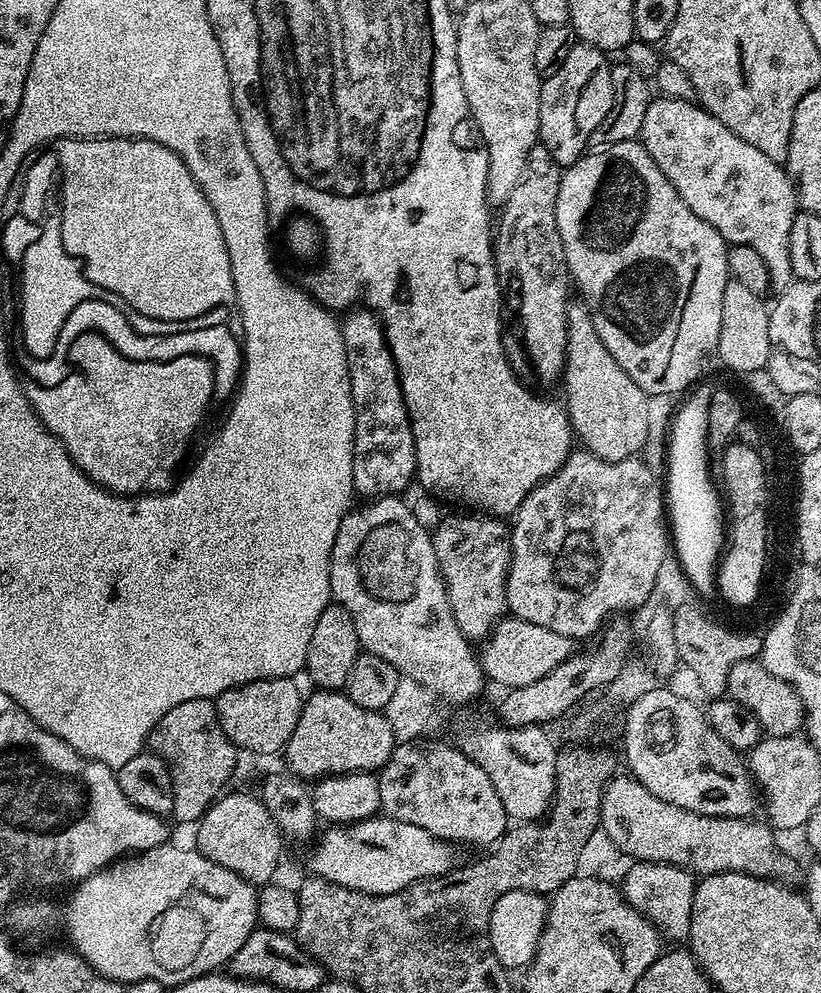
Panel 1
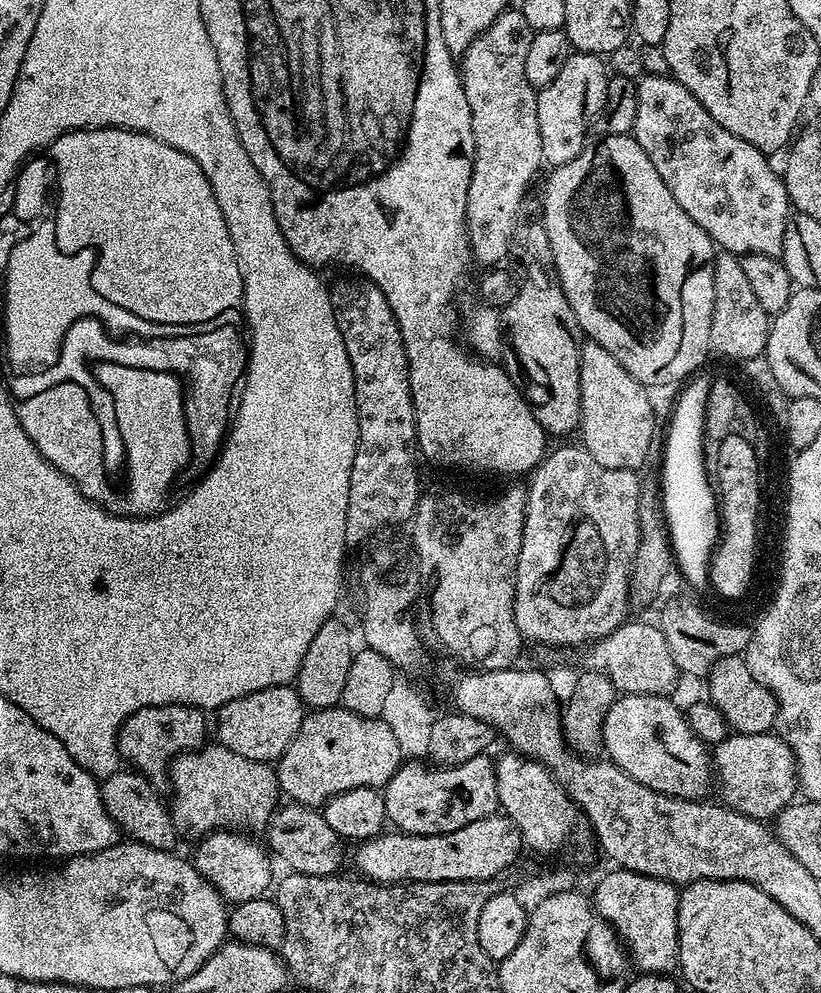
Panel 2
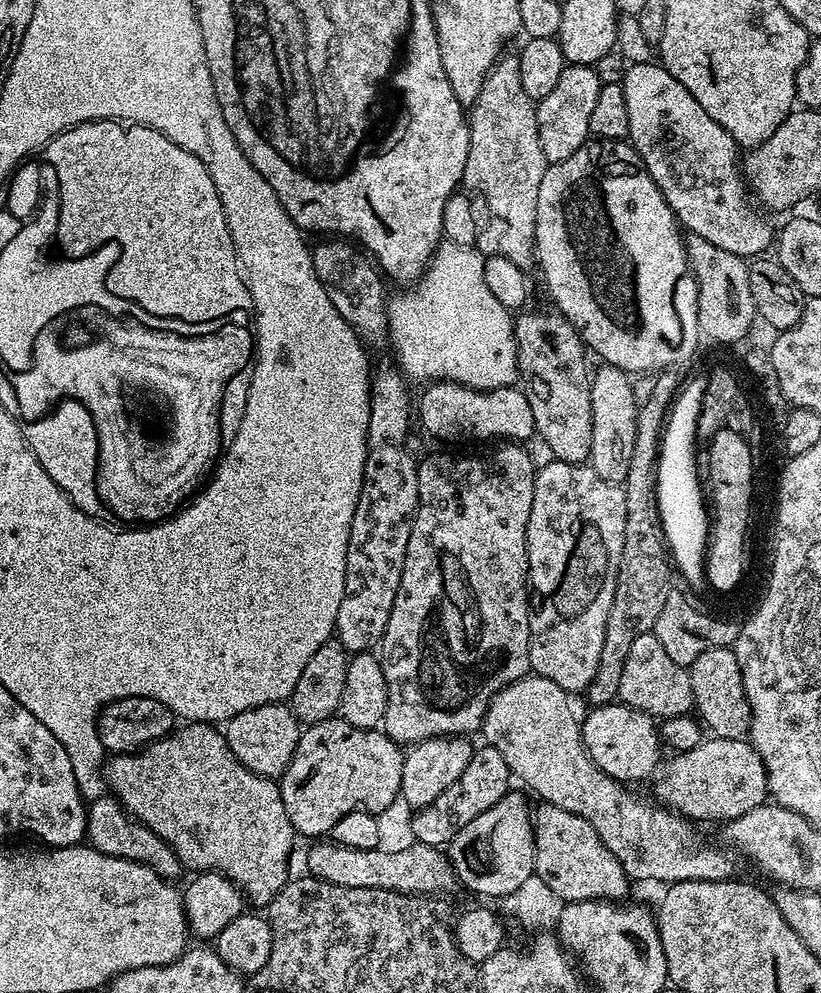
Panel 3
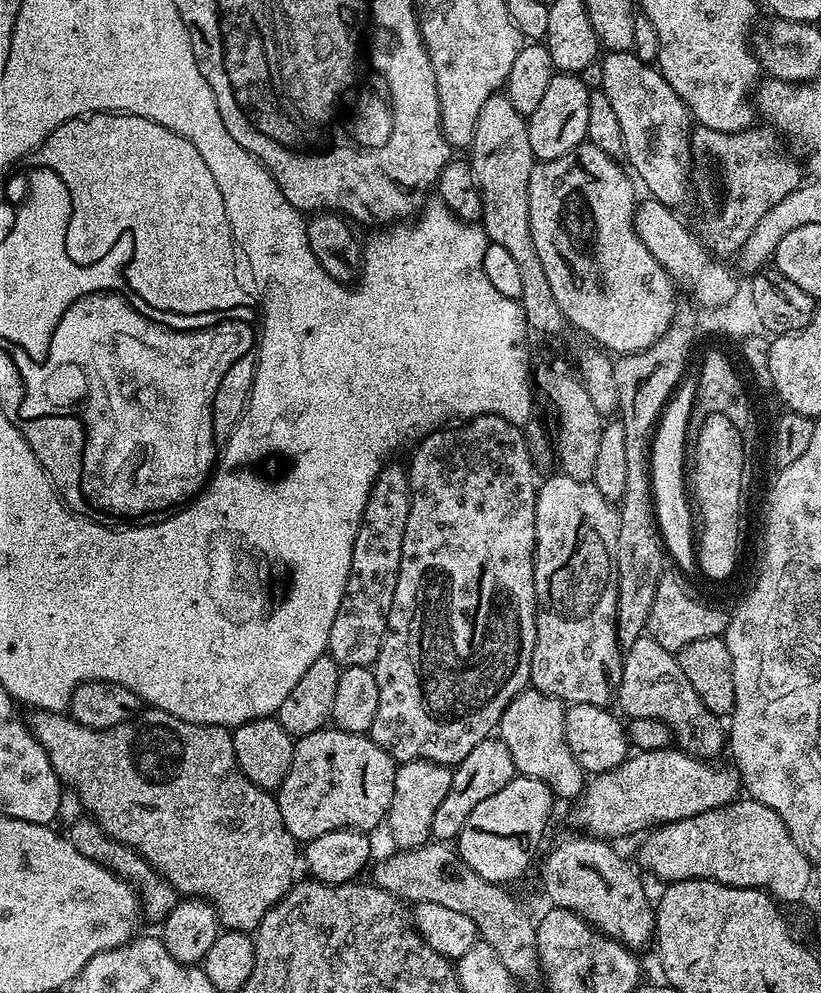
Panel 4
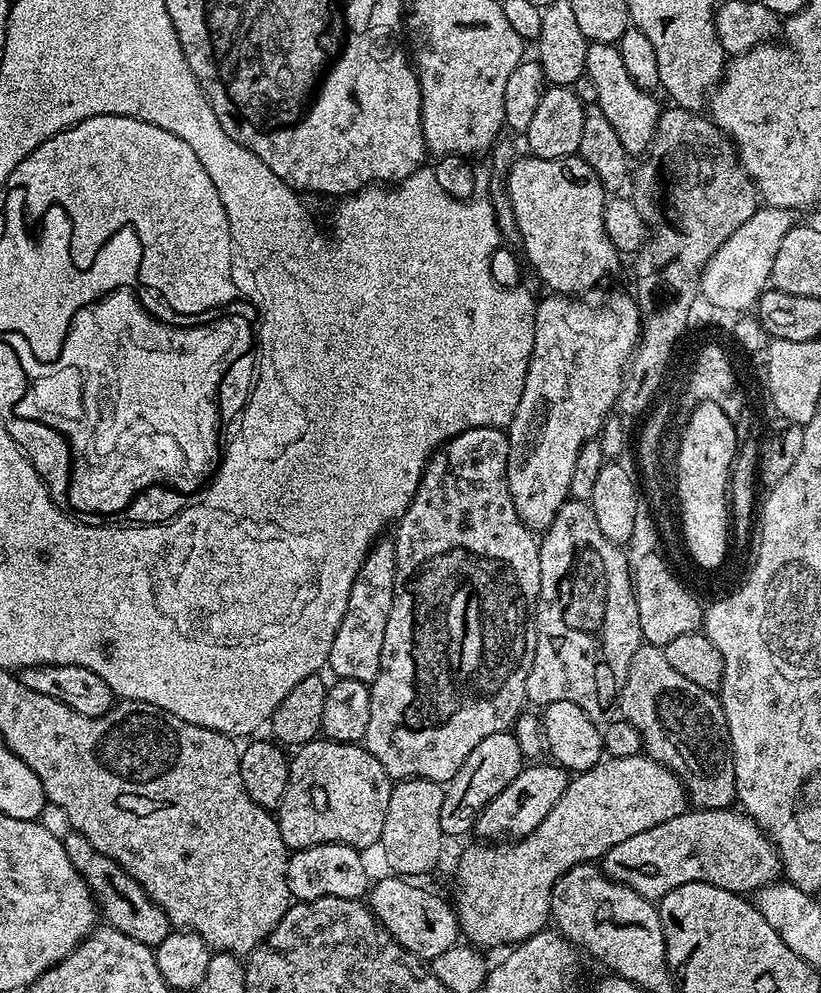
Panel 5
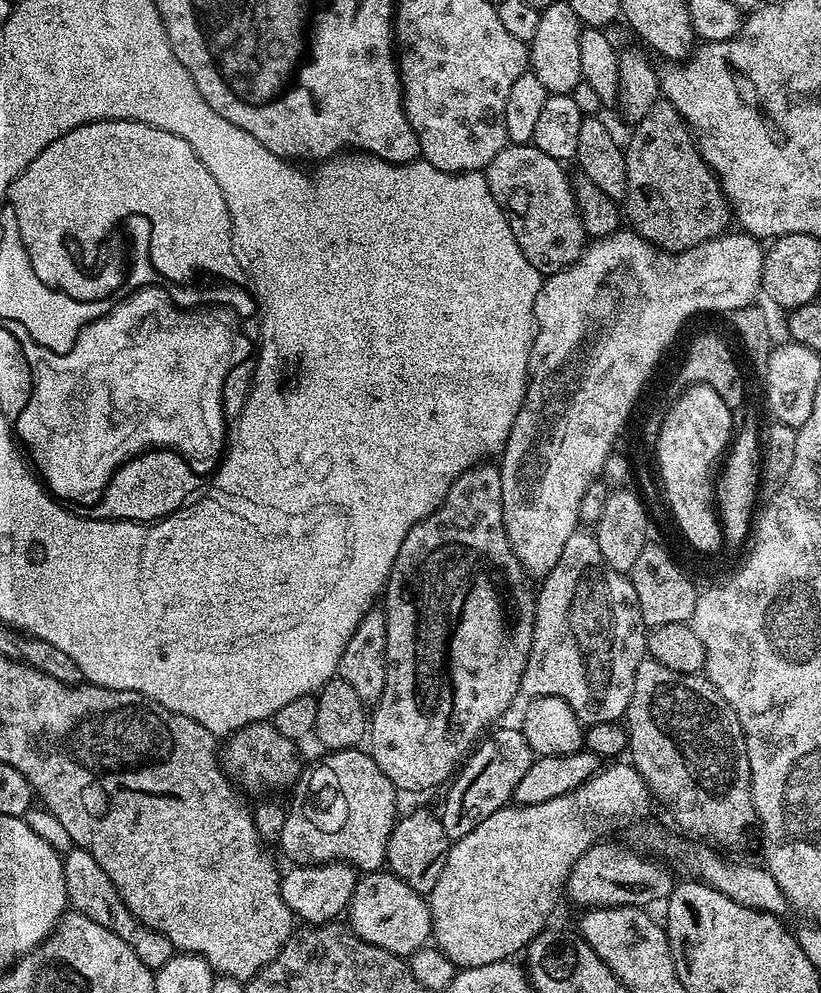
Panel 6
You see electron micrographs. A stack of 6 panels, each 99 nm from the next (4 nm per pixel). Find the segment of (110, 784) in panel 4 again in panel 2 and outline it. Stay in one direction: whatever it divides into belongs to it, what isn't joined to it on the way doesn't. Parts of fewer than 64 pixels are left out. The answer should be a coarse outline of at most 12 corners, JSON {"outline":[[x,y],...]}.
{"outline":[[219,742],[170,765],[176,831],[263,833],[271,763]]}

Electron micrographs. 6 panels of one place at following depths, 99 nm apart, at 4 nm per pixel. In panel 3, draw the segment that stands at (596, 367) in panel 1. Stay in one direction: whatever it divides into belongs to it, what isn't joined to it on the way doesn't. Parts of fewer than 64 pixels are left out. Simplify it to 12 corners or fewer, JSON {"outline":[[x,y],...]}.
{"outline":[[591,373],[587,463],[623,485],[634,454],[637,393],[629,373]]}

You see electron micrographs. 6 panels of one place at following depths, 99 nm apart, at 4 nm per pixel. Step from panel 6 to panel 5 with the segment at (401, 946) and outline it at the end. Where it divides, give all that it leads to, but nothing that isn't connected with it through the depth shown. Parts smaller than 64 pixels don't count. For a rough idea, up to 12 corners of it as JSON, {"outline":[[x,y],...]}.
{"outline":[[387,874],[370,888],[376,921],[425,962],[461,939],[456,909]]}

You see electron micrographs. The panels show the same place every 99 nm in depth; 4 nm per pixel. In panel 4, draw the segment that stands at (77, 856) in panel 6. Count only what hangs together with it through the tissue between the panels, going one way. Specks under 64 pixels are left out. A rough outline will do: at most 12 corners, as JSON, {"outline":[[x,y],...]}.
{"outline":[[91,818],[66,835],[78,854],[132,888],[138,912],[163,925],[178,893]]}

